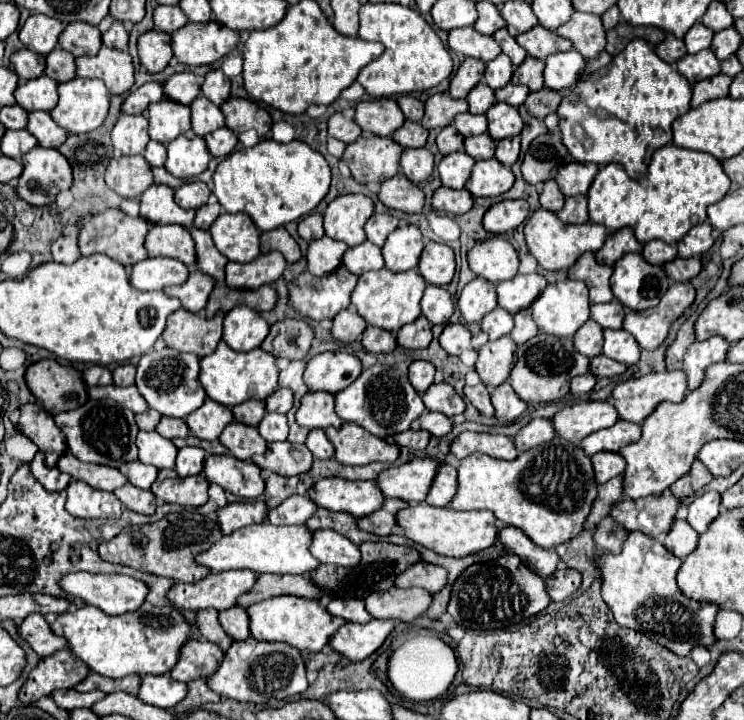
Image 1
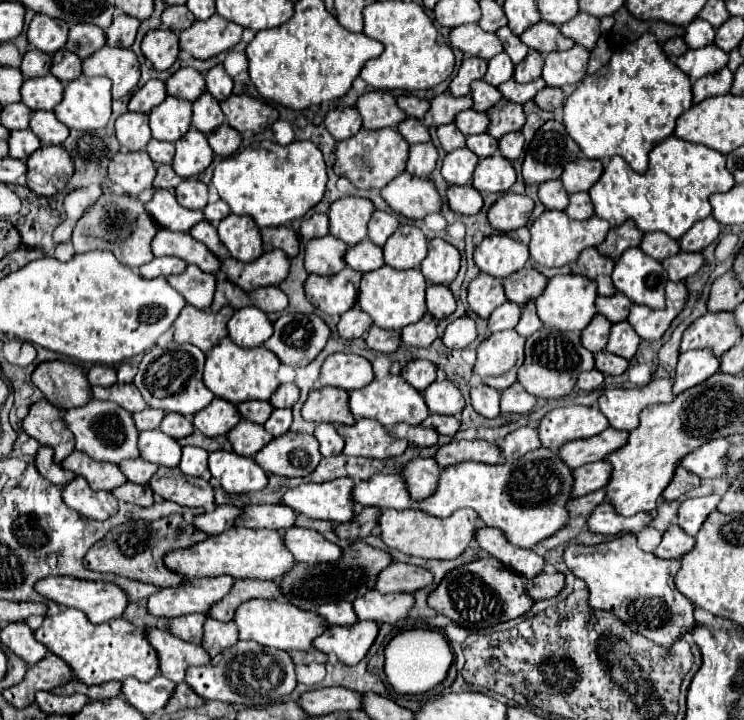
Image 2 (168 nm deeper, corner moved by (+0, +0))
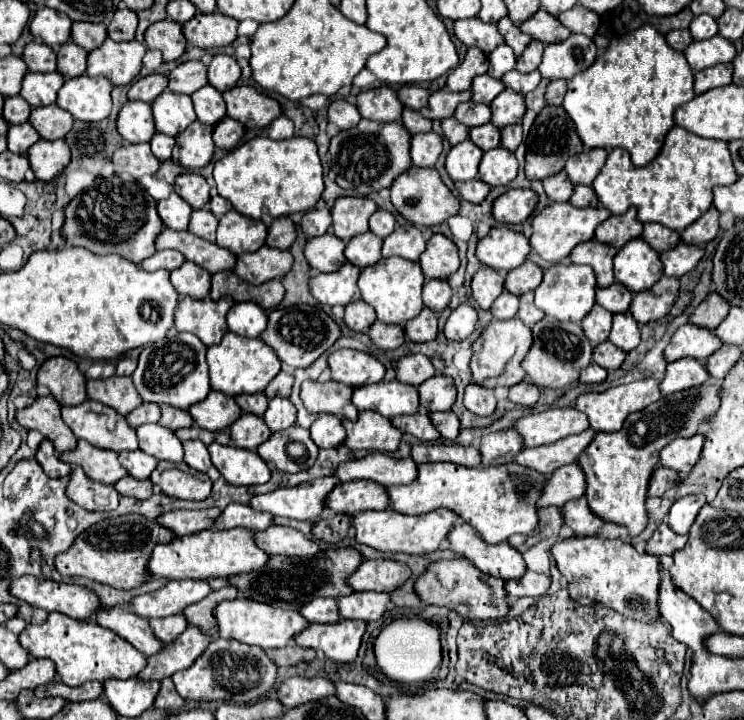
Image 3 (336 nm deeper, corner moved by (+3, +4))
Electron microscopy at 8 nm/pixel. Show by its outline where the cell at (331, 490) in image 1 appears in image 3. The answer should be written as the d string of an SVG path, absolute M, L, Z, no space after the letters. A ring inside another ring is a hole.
M335 476L317 478L293 488L279 488L267 494L257 494L251 506L259 512L269 512L273 516L287 516L295 520L315 522L325 510L327 494L339 484Z

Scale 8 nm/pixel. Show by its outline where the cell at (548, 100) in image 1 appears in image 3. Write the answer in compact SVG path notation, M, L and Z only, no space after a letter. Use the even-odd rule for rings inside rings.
M553 80L549 82L547 90L545 90L545 100L551 106L561 106L563 98L565 98L565 90L567 90L567 82L563 80Z

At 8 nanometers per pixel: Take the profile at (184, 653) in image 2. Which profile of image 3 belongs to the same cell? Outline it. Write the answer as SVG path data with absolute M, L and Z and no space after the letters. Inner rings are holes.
M119 606L101 608L95 620L103 628L109 628L121 638L125 638L127 642L131 642L145 656L151 656L155 654L155 650L161 650L165 646L163 642L159 642L159 638L155 638L155 634L151 634L151 626L147 626L145 618L139 618L133 612L125 612Z

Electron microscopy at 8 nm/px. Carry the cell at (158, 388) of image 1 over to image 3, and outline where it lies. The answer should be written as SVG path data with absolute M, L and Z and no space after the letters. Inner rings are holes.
M181 332L175 338L163 338L155 344L147 344L139 354L139 364L131 376L137 392L147 402L189 410L189 406L205 400L211 392L205 352L205 344L187 332Z

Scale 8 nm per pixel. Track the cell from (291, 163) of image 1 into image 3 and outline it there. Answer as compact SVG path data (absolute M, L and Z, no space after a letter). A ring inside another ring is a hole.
M263 136L253 138L217 160L213 178L219 196L227 198L239 214L255 220L311 210L323 192L323 170L317 144L309 138L297 136L289 140L271 140Z

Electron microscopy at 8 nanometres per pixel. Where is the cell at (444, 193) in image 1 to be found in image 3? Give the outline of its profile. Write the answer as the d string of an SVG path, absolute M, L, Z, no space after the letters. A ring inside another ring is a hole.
M467 180L467 182L455 182L455 188L459 190L459 194L461 194L461 198L463 200L467 200L467 202L471 202L471 204L479 204L479 202L483 202L485 200L485 196L489 194L489 186L487 184L483 184L481 180Z

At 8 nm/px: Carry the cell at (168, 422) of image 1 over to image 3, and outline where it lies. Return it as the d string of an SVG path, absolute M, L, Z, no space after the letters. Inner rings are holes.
M161 406L163 414L161 414L161 420L159 424L169 428L169 430L179 430L179 428L189 428L193 426L193 418L187 410L179 410L179 408L173 408L173 406Z

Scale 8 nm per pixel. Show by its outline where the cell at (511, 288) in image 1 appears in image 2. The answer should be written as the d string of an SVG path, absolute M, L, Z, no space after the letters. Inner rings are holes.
M522 268L504 278L504 292L510 302L524 306L528 300L536 300L546 288L546 276L534 268Z

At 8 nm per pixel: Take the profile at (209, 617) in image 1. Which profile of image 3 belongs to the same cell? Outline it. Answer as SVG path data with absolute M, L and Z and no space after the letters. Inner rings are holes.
M175 614L171 618L155 618L149 620L155 636L163 642L173 642L175 638L179 638L179 634L183 634L183 630L187 628L187 618L183 618L181 614Z

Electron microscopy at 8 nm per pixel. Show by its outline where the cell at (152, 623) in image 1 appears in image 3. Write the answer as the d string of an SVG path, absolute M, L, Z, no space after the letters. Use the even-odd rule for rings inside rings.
M51 612L41 624L29 624L19 634L19 642L25 650L29 650L31 656L53 660L59 680L67 686L81 686L91 680L105 682L107 678L127 680L137 676L139 670L147 666L147 656L135 650L135 646L127 644L125 638L119 638L119 634L113 634L97 622L75 622L59 612Z

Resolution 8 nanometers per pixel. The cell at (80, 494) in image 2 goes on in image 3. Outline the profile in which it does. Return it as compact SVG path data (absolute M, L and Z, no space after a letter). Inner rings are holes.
M79 466L73 468L69 478L71 478L69 486L67 486L67 498L69 500L83 506L85 510L103 510L103 506L99 506L95 502L95 484L93 484L93 480L89 480Z

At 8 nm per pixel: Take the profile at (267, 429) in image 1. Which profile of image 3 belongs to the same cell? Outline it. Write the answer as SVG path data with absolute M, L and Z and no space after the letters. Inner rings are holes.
M271 398L269 408L263 414L263 420L271 432L281 432L295 424L295 412L297 410L289 398Z

